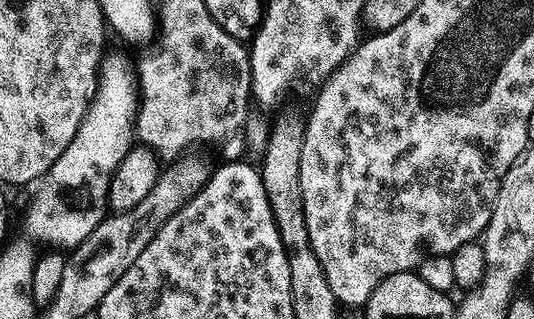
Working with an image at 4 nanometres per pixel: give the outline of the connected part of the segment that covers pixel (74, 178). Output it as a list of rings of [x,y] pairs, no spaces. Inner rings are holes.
[[[107,54],[98,69],[94,100],[90,102],[84,121],[80,121],[80,129],[76,129],[76,137],[72,137],[68,149],[56,157],[56,165],[52,165],[37,184],[38,192],[26,215],[26,223],[36,236],[48,239],[59,248],[73,249],[106,218],[106,197],[112,173],[116,173],[136,137],[134,118],[138,115],[139,98],[131,64],[129,67],[122,58]]]

